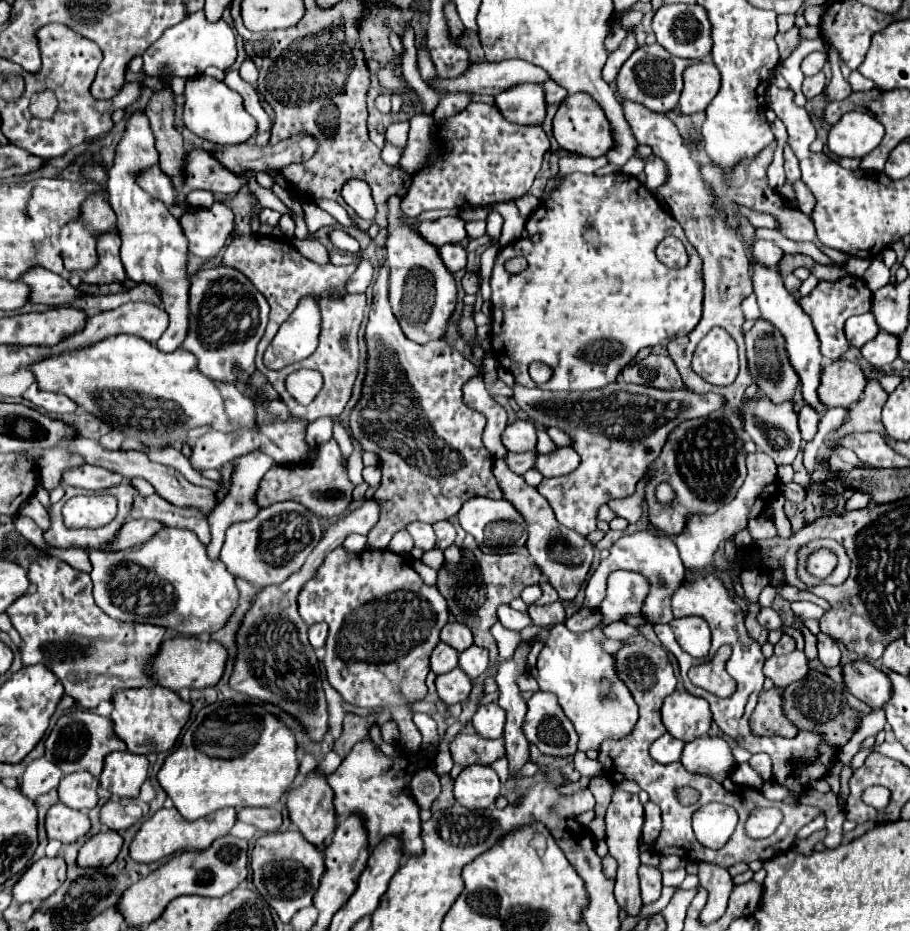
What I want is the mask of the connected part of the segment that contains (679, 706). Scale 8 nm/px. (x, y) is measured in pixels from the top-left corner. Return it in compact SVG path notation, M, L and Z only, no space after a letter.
M673 692L665 698L663 724L673 738L691 742L699 736L705 736L711 728L711 710L707 700L691 696L689 692Z

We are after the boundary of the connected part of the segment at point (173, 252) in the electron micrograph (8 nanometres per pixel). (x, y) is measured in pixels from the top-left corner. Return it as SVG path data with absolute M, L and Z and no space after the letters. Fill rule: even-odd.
M129 114L125 134L117 146L115 164L109 170L109 204L117 214L117 230L121 238L121 262L125 266L127 278L139 284L149 284L161 290L163 310L169 314L169 328L157 342L157 348L163 352L173 352L181 348L183 338L187 338L189 330L189 306L187 306L187 290L191 286L187 272L187 238L179 220L167 210L167 206L155 198L151 198L145 190L135 184L135 172L145 170L157 164L157 150L153 144L153 134L149 128L149 120L145 114Z

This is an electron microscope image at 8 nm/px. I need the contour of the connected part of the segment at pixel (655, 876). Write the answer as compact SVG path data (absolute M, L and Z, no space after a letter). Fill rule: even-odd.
M651 866L639 868L639 880L641 880L641 898L643 904L651 904L659 900L661 896L661 872Z

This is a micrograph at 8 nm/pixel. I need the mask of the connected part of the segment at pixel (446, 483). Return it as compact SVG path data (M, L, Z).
M381 264L373 280L373 304L369 310L369 322L365 326L367 344L367 372L363 380L363 394L349 414L349 434L361 444L363 450L375 452L381 460L383 482L375 492L379 502L379 522L367 534L371 548L385 548L397 530L403 530L411 522L439 522L449 520L459 512L463 502L473 496L501 498L495 476L491 474L493 458L487 454L481 434L485 428L485 416L467 408L461 400L461 386L473 378L479 368L455 350L447 342L429 342L419 346L405 338L397 318L389 306L389 268Z

